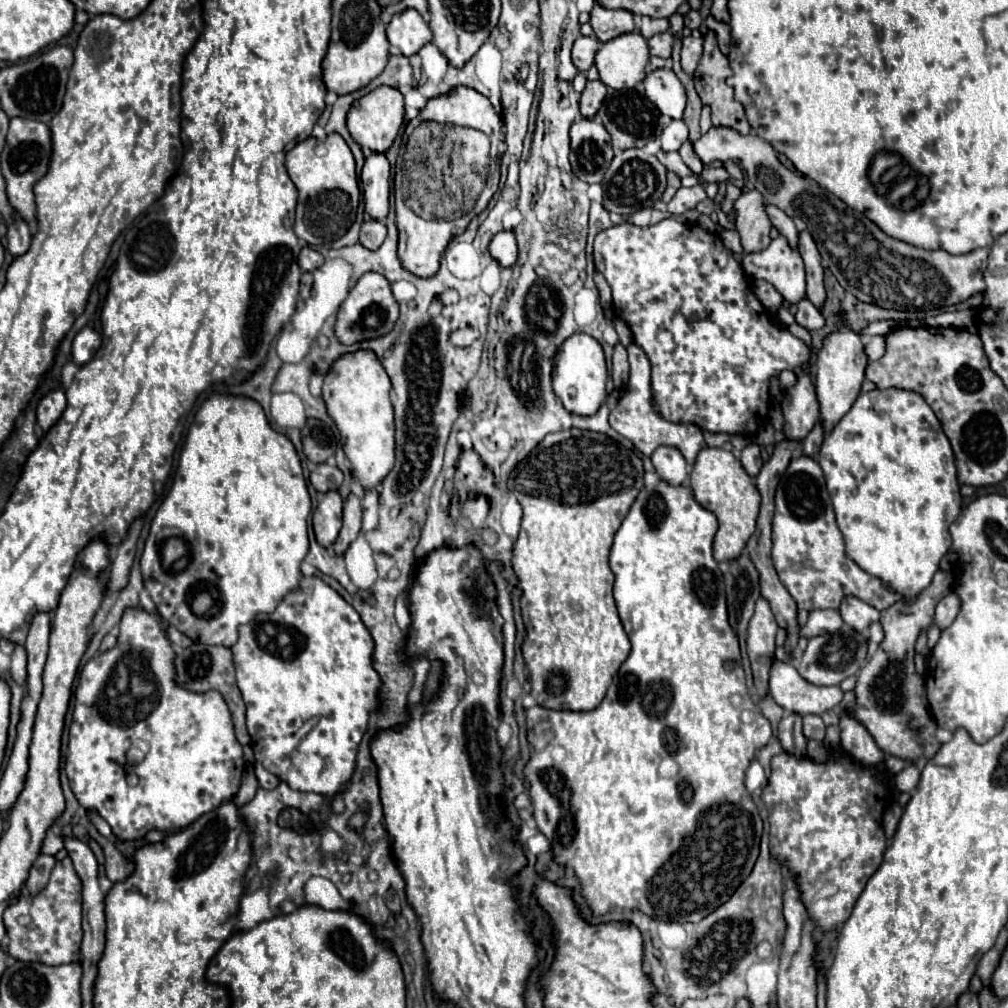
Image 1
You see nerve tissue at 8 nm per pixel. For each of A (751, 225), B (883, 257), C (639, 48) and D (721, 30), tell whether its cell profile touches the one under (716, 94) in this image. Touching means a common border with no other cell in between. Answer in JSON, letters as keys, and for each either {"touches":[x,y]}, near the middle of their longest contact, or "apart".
{"A":"apart","B":{"touches":[733,129]},"C":"apart","D":{"touches":[717,43]}}

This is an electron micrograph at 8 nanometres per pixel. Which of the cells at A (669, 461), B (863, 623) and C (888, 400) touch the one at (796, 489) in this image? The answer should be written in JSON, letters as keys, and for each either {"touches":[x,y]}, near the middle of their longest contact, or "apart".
{"A":"apart","B":{"touches":[861,600]},"C":{"touches":[844,540]}}

